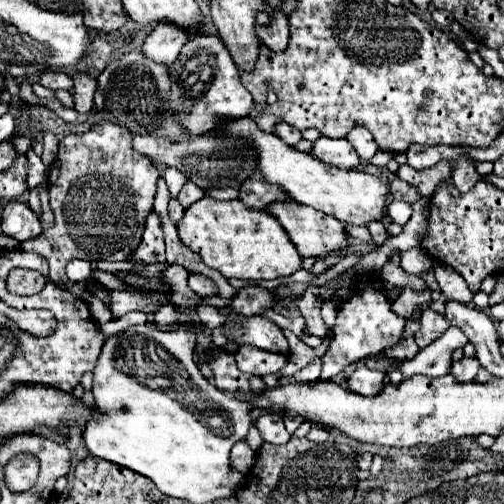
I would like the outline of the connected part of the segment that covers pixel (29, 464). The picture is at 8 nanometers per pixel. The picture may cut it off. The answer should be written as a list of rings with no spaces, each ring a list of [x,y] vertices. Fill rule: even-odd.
[[[19,453],[5,465],[5,483],[13,493],[29,491],[39,473],[39,459],[33,453]]]

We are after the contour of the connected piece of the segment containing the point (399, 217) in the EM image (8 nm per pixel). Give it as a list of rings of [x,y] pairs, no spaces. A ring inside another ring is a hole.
[[[391,201],[391,205],[387,207],[387,213],[391,215],[393,223],[405,225],[411,217],[411,205],[407,201]]]

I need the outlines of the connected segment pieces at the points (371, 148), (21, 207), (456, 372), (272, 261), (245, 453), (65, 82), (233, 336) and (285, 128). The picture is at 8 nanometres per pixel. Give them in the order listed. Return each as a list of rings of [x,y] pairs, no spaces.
[[[363,127],[351,129],[351,131],[347,133],[347,141],[355,147],[357,155],[361,157],[361,161],[371,159],[371,157],[379,151],[379,147],[375,145],[375,139],[373,139],[371,133],[369,133],[367,129],[363,129]]]
[[[9,201],[1,211],[1,231],[9,237],[15,237],[17,241],[27,241],[39,237],[41,223],[29,205],[21,201]]]
[[[463,357],[461,361],[457,361],[457,363],[453,363],[451,365],[451,375],[457,379],[457,381],[463,381],[463,383],[467,383],[467,381],[473,381],[475,377],[477,377],[477,371],[479,371],[479,361],[473,357],[473,359],[467,359],[467,357]]]
[[[205,195],[185,209],[177,233],[207,267],[219,271],[225,279],[277,279],[301,269],[301,255],[279,221],[263,211],[247,209],[241,201],[217,201]]]
[[[239,441],[231,449],[231,467],[245,475],[253,467],[253,463],[255,463],[255,453],[251,451],[251,447],[247,447],[245,441]]]
[[[49,71],[39,77],[39,83],[47,89],[53,89],[53,91],[57,91],[57,89],[69,91],[73,87],[73,79],[65,71]]]
[[[259,315],[249,317],[245,321],[245,325],[243,323],[225,323],[223,329],[225,329],[225,335],[229,341],[253,345],[263,351],[285,353],[285,357],[289,355],[289,343],[283,337],[281,329],[275,323],[271,323]]]
[[[283,123],[275,125],[273,135],[277,135],[283,143],[287,143],[287,145],[291,145],[291,147],[293,147],[295,143],[299,143],[299,141],[301,141],[301,131],[291,129],[291,125],[283,125]]]

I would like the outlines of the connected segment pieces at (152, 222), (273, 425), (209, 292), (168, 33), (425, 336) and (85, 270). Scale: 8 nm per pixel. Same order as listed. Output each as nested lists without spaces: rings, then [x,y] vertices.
[[[151,213],[151,215],[147,217],[141,243],[139,243],[139,247],[135,249],[135,253],[131,253],[129,259],[131,259],[133,263],[145,263],[145,265],[165,261],[163,229],[161,229],[159,217],[157,217],[155,213]]]
[[[265,413],[265,415],[261,415],[255,421],[255,427],[259,429],[264,442],[283,445],[285,441],[291,439],[291,435],[287,433],[287,429],[283,425],[283,417],[279,413]]]
[[[191,273],[191,275],[189,275],[189,287],[191,287],[199,297],[213,297],[213,295],[219,295],[217,285],[215,285],[209,277],[199,275],[199,273]]]
[[[159,23],[151,35],[147,35],[145,43],[143,43],[143,55],[155,63],[161,65],[171,65],[183,43],[187,41],[187,33],[183,33],[183,29],[177,29],[175,25],[167,25],[167,23]]]
[[[427,309],[423,311],[421,315],[421,329],[415,333],[415,341],[417,345],[423,349],[427,347],[429,343],[433,343],[435,339],[439,339],[451,325],[445,321],[445,315],[443,313],[437,313],[433,309]]]
[[[71,259],[67,263],[67,277],[69,281],[75,281],[75,283],[83,283],[87,281],[91,275],[91,263],[87,259]]]

